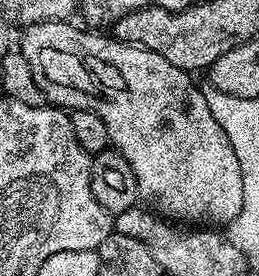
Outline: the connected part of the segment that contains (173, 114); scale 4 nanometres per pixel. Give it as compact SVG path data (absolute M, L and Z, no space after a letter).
M51 20L50 22L27 25L21 31L24 33L20 36L18 51L24 55L26 62L30 62L30 74L34 74L34 82L38 82L38 90L42 90L45 101L49 105L65 110L77 108L98 114L98 118L102 118L102 122L106 122L111 147L120 152L122 158L126 158L130 170L134 170L134 178L140 191L139 199L149 209L159 213L161 217L172 222L183 222L188 226L220 226L216 224L227 226L236 220L242 210L242 170L238 166L236 147L232 145L230 138L226 138L226 134L222 130L222 126L218 126L214 114L210 114L210 106L206 106L204 92L192 85L193 77L178 66L170 66L170 62L166 62L166 58L162 58L162 54L154 54L152 50L139 48L133 44L124 44L121 40L108 34L101 34L96 30L85 30L83 27L80 27L81 29L75 28L74 25L75 23L66 20Z

